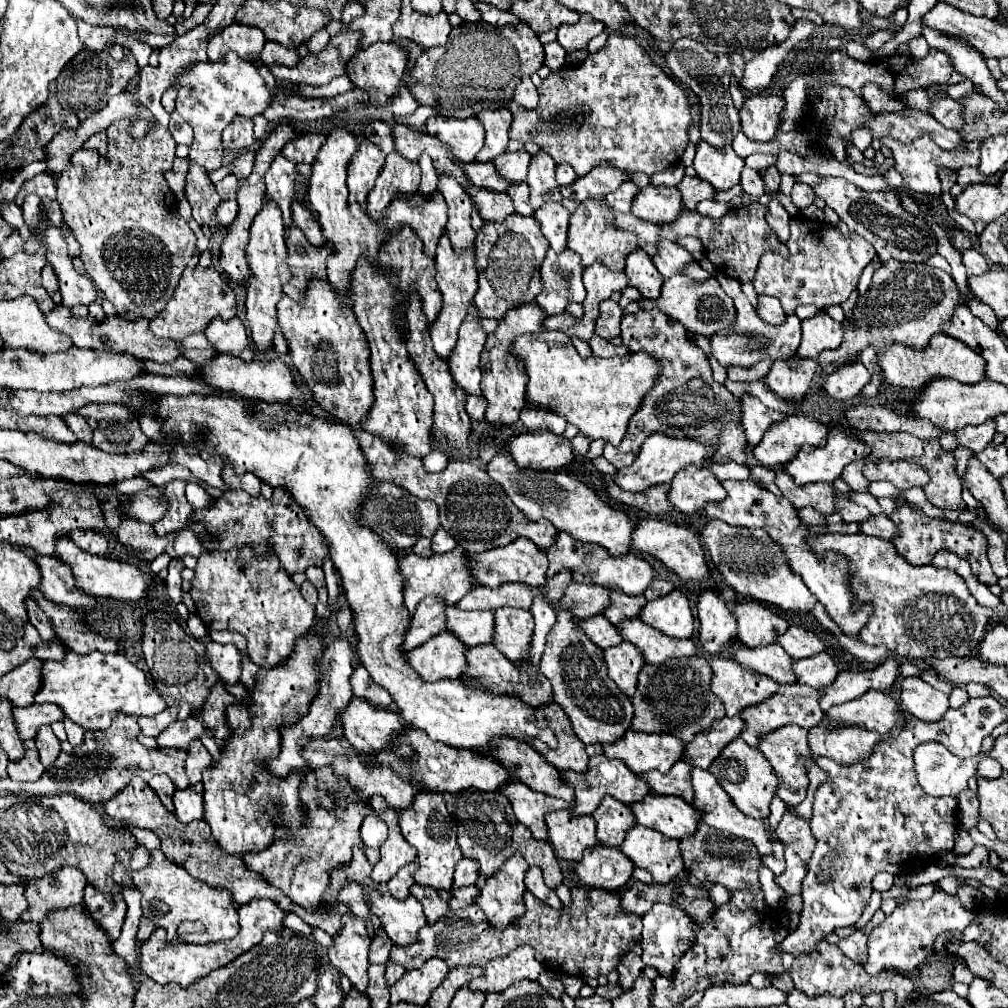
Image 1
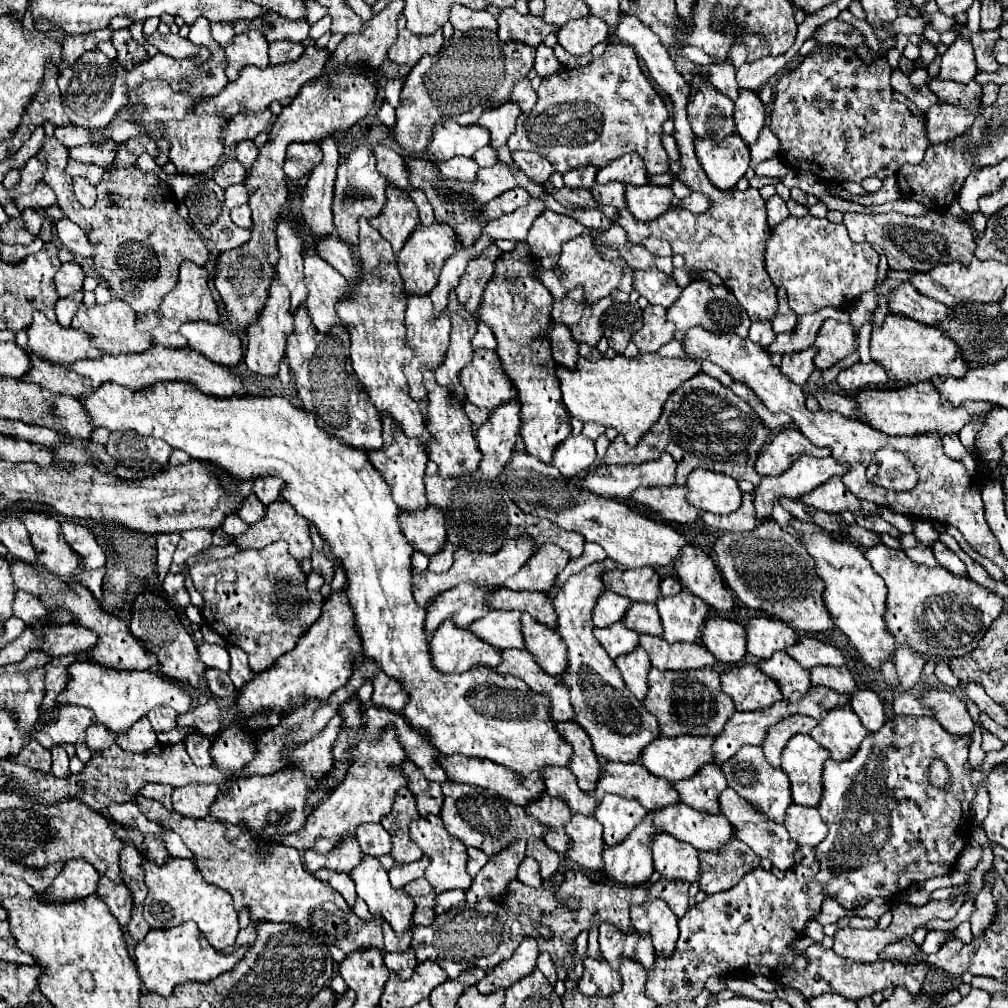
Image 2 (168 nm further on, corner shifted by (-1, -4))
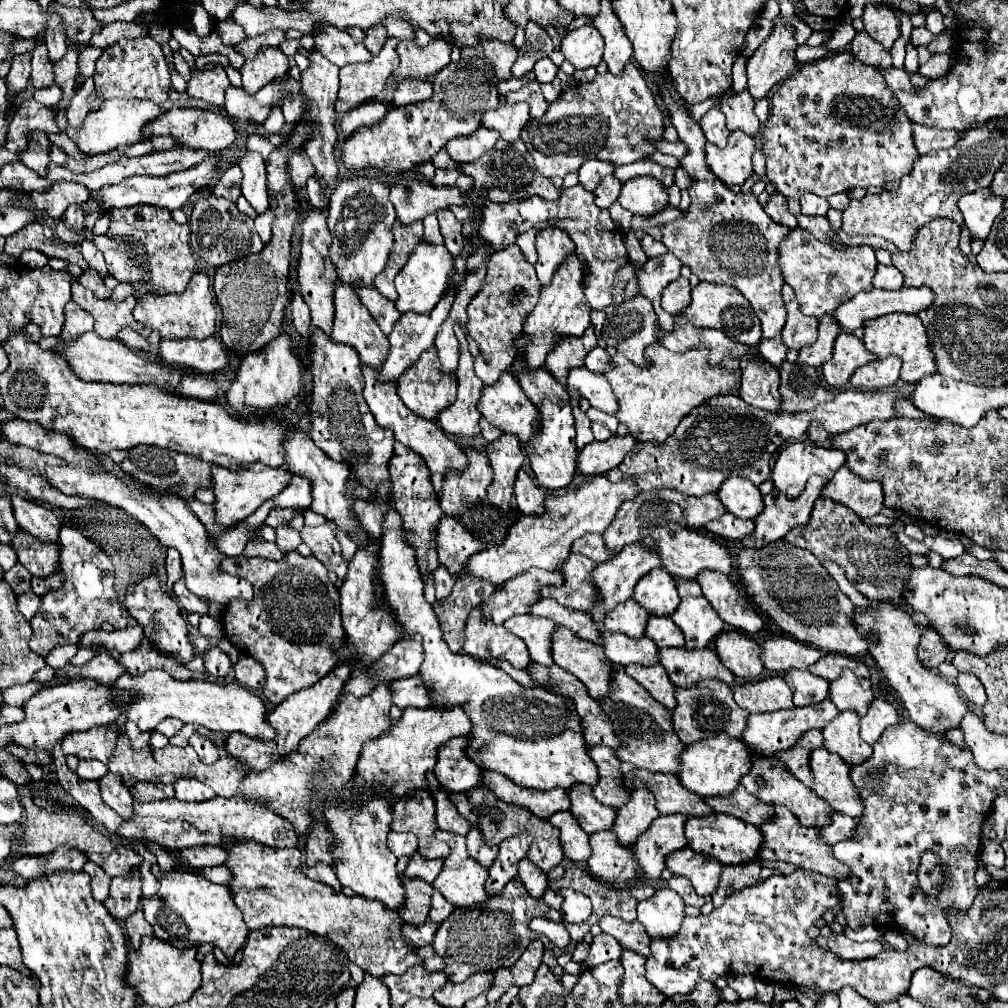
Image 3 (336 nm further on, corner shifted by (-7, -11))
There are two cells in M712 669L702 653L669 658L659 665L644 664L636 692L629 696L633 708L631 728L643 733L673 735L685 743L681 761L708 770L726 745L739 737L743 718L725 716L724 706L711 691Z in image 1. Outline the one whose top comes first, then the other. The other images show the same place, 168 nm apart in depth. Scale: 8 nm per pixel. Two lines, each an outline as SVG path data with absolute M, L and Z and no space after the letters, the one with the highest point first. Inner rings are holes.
M702 653L682 658L669 658L659 665L644 664L639 672L636 692L629 696L633 708L631 728L643 733L673 735L685 744L690 743L696 734L711 728L715 720L725 716L724 706L711 691L712 669Z
M724 716L715 720L711 728L699 732L690 743L685 744L681 761L693 765L693 768L708 770L710 764L723 752L724 746L735 741L742 730L743 718L739 716Z

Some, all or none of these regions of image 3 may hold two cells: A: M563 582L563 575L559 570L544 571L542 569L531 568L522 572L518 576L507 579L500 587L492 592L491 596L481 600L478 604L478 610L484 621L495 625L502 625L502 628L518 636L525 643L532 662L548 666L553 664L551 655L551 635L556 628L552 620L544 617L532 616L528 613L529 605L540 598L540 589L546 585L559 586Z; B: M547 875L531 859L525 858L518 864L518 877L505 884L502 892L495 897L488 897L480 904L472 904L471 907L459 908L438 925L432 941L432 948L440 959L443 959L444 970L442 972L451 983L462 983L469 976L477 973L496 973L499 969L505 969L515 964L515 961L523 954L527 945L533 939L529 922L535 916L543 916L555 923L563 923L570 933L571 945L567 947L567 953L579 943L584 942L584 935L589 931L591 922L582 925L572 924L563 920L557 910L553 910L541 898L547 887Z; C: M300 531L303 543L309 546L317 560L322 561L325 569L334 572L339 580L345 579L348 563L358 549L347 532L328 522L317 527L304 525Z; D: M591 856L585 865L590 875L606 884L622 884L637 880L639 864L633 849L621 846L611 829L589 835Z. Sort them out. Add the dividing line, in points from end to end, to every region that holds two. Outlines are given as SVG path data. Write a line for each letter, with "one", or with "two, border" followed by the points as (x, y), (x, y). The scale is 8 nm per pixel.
A: two, border (528, 613), (511, 615), (502, 624)
B: two, border (518, 877), (524, 888), (533, 897), (540, 898)
C: two, border (336, 529), (335, 537), (340, 547), (341, 556), (348, 562)
D: one

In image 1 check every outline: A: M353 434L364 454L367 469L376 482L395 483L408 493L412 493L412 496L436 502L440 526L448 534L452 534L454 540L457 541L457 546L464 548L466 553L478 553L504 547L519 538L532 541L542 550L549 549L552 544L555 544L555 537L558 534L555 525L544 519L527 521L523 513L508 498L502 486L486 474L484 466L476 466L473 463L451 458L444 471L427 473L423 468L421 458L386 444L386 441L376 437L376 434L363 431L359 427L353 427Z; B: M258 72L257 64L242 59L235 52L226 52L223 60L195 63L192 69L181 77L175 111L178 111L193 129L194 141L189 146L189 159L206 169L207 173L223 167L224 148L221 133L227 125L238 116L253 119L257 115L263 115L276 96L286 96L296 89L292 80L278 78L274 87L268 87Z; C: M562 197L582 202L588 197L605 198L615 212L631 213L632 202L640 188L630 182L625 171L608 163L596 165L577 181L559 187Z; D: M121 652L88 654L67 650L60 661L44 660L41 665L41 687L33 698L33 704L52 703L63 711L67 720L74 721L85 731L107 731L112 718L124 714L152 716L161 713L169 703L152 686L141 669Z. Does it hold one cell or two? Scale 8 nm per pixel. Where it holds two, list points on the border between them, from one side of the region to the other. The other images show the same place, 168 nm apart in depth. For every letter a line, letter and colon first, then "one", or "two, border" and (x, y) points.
A: one
B: one
C: two, border (628, 180), (622, 182), (604, 197)
D: one

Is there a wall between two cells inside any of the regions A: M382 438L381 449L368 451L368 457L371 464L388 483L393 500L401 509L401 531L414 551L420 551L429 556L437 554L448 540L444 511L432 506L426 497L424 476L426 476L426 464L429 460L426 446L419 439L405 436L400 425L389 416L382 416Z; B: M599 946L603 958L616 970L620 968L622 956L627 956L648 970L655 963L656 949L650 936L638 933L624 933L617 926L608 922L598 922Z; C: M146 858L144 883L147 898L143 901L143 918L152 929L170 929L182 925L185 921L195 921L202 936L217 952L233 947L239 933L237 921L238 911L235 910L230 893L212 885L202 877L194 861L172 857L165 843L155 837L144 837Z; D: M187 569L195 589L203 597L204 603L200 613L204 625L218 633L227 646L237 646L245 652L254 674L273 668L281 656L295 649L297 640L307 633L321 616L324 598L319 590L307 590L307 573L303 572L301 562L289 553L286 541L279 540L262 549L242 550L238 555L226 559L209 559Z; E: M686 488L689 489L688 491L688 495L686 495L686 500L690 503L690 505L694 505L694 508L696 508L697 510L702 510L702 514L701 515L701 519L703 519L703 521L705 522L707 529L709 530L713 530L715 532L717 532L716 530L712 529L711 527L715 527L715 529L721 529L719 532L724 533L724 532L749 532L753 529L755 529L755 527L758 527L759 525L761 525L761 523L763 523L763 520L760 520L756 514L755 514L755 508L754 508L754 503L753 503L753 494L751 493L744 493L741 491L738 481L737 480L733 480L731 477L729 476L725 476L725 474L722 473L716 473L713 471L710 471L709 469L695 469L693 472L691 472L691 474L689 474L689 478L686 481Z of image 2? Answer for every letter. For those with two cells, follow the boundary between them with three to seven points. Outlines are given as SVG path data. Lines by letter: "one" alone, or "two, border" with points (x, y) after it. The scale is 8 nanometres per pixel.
A: two, border (429, 503), (423, 509), (402, 512)
B: one
C: two, border (170, 856), (161, 865), (146, 858)
D: one
E: two, border (744, 493), (741, 496), (740, 505), (731, 512), (726, 514), (707, 510), (702, 512)

